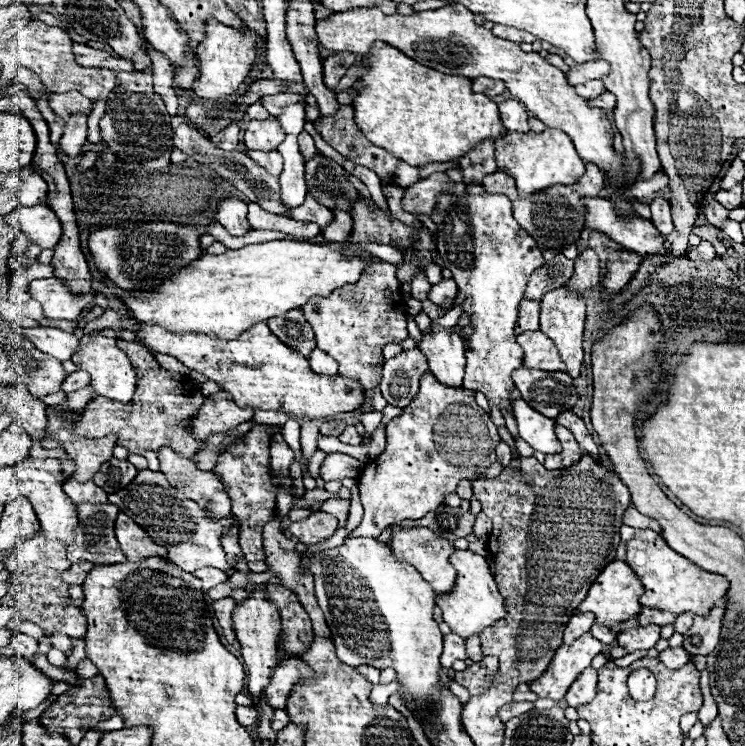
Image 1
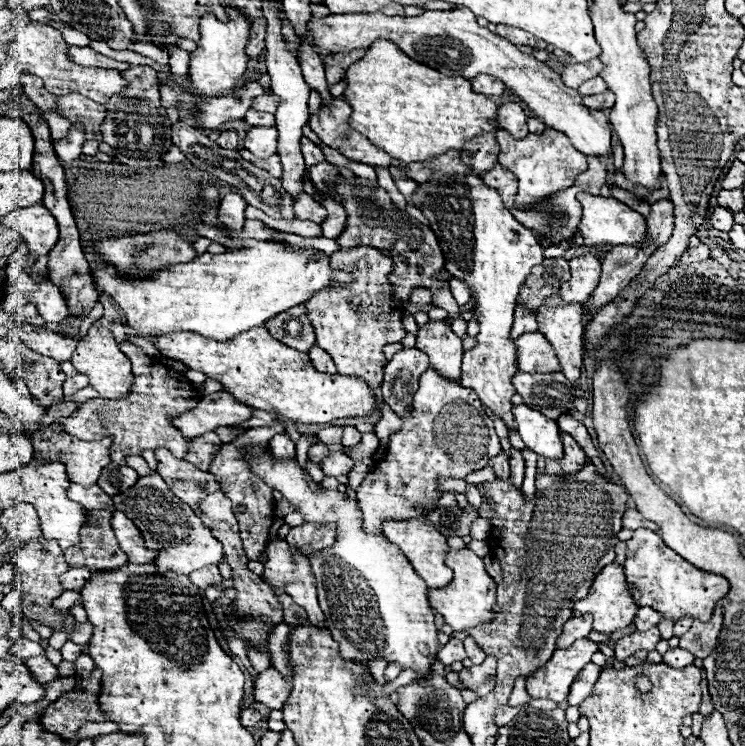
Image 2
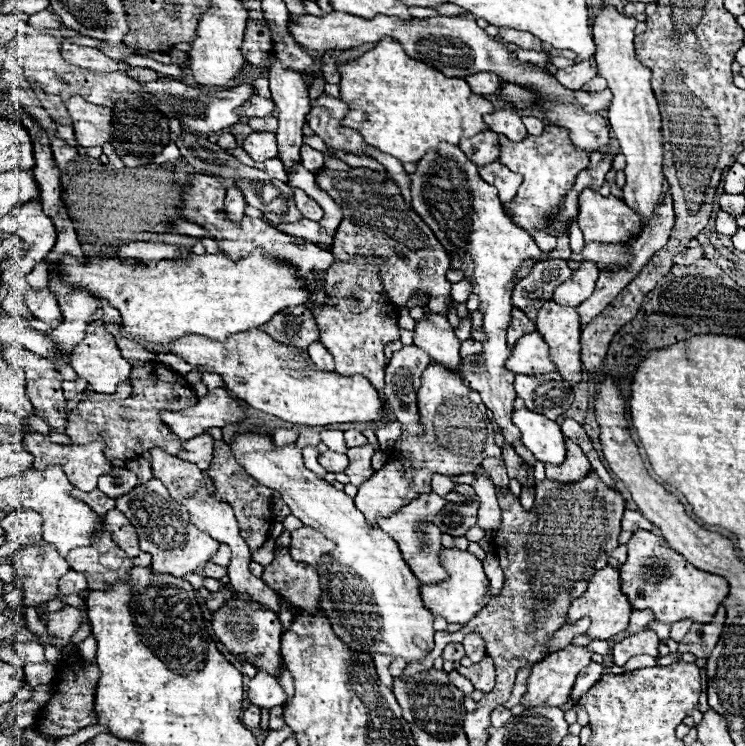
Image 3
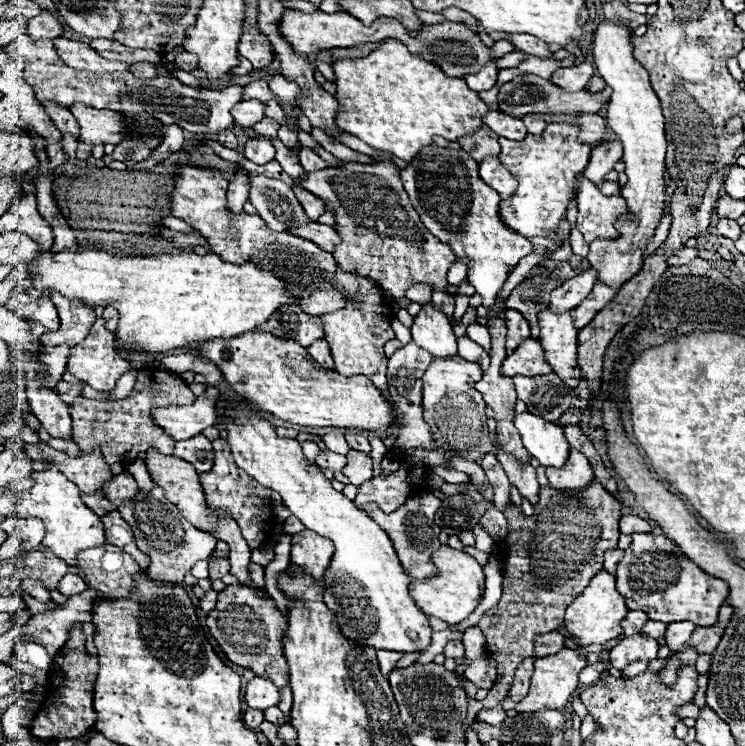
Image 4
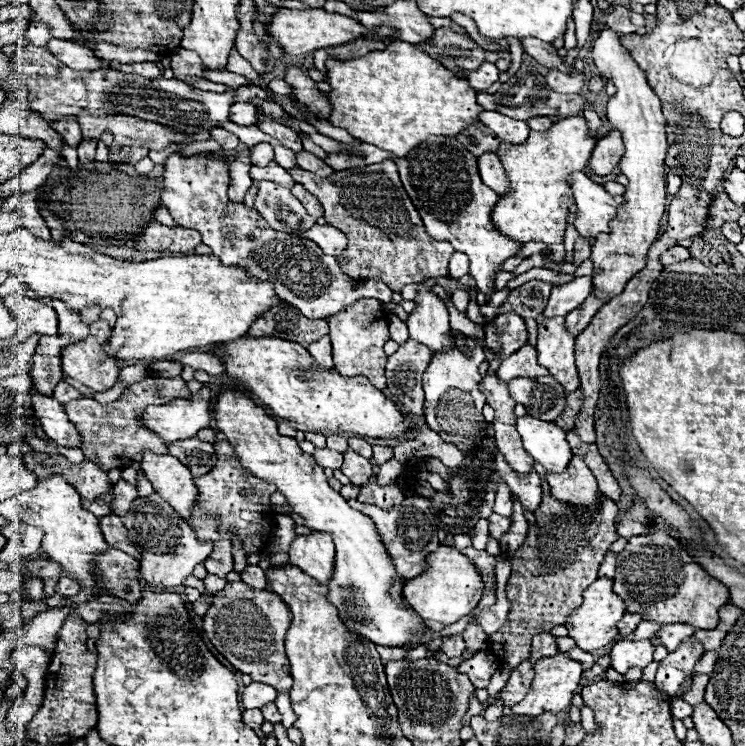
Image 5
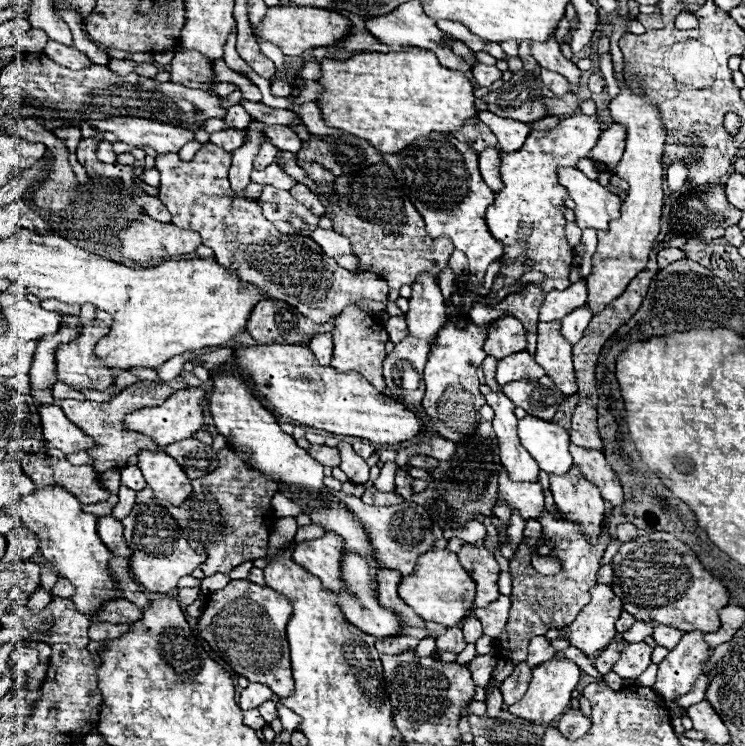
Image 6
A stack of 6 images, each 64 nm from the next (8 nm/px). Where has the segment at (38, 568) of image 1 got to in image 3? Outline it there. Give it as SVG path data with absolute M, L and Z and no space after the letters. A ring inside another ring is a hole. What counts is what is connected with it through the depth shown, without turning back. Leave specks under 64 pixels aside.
M52 544L18 550L10 560L18 572L16 584L24 590L24 604L32 608L56 598L56 582L70 570L68 562L52 548Z

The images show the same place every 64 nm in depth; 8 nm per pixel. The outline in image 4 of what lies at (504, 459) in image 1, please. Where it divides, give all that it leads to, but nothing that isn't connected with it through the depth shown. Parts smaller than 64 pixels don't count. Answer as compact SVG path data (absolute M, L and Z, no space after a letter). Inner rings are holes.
M486 454L484 460L482 460L482 468L494 488L494 504L500 512L504 512L504 506L510 502L510 482L502 470L502 466L498 464L496 456L494 454Z

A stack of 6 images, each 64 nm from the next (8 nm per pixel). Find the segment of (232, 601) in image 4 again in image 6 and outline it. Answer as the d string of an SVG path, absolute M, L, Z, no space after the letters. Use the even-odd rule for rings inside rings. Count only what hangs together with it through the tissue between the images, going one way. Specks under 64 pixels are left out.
M232 580L226 588L208 596L204 614L198 618L198 634L236 674L248 678L248 682L260 682L272 688L278 698L288 698L294 692L290 648L286 640L290 614L292 604L288 604L284 594L248 580Z

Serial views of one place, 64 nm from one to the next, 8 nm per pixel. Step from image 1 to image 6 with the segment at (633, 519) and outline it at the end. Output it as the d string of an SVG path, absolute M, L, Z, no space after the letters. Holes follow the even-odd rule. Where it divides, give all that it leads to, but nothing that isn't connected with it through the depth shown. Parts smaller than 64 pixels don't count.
M624 522L624 524L620 524L620 526L616 528L616 538L618 538L620 542L630 542L630 540L634 540L636 536L638 536L638 528L632 526L630 522Z

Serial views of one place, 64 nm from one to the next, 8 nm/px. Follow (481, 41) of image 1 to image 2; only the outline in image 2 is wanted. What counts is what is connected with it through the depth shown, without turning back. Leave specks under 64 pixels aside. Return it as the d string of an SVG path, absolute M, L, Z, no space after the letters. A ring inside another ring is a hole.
M458 8L452 12L428 10L422 16L386 16L382 12L374 14L330 14L324 18L308 20L310 44L330 50L330 52L350 52L356 48L368 48L378 38L392 40L404 50L412 60L430 66L446 76L474 78L478 74L490 74L512 88L524 104L536 116L554 130L566 132L570 142L586 156L606 158L612 149L612 129L608 119L600 110L588 110L582 104L582 96L564 86L560 76L534 60L532 56L520 52L512 42L492 34L488 28L480 28L476 18L468 8Z

